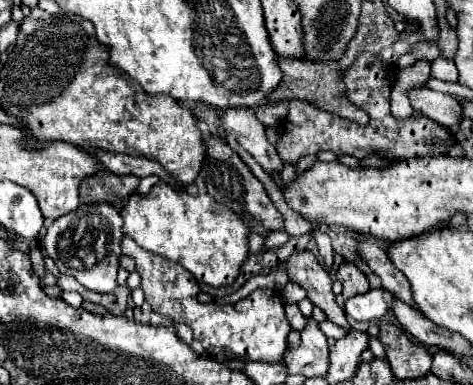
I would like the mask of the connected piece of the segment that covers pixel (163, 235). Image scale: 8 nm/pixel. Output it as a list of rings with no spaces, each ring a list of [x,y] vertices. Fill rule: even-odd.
[[[159,181],[147,195],[133,193],[121,209],[123,235],[131,237],[145,251],[171,259],[191,271],[197,281],[211,287],[231,285],[247,259],[249,227],[225,205],[205,195],[189,195]]]

